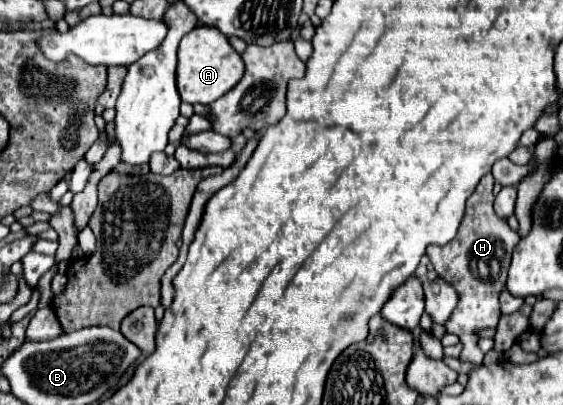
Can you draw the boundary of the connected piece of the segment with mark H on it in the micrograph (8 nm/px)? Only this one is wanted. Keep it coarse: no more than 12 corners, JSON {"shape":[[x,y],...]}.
{"shape":[[492,174],[466,202],[456,238],[426,250],[460,296],[446,330],[480,366],[478,332],[520,236],[494,212]]}

